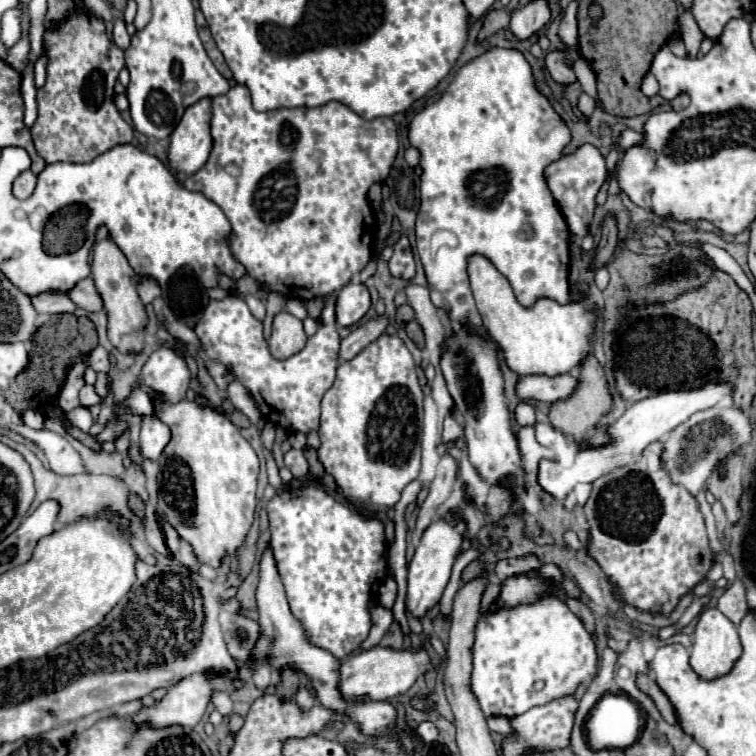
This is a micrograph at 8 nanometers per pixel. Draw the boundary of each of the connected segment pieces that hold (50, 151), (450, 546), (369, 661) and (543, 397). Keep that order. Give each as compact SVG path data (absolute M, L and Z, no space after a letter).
M79 7L65 21L45 31L43 53L47 57L47 81L37 91L39 117L31 127L37 153L47 163L89 163L115 145L131 143L133 127L123 121L113 103L113 87L125 59L109 39L103 19Z
M433 521L423 537L421 537L421 543L409 563L409 589L407 589L407 611L415 617L415 619L423 619L427 615L427 611L431 611L441 595L443 595L443 589L449 581L449 575L451 575L451 567L455 563L455 557L459 553L459 545L461 545L461 539L463 539L463 533L465 533L465 523L461 521L457 527L451 527L447 525L445 521Z
M373 647L369 651L355 653L341 661L339 665L339 693L343 701L357 703L357 701L385 701L405 693L415 679L429 669L429 657L425 651L393 651L387 647Z
M565 373L557 377L547 377L547 375L527 375L519 379L517 383L517 395L527 401L543 401L543 403L557 403L569 397L577 389L577 373Z

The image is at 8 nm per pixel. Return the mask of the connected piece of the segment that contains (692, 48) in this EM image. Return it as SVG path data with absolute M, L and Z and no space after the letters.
M689 11L679 15L679 29L681 29L681 39L683 39L685 47L687 47L687 55L697 57L699 45L707 37L705 37L705 33L701 33L699 25L695 23L695 19L693 19L693 15Z

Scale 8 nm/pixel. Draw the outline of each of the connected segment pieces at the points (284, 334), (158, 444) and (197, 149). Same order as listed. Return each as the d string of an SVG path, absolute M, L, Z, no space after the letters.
M277 313L273 319L273 331L269 337L269 349L275 359L287 359L305 347L307 335L303 323L291 313Z
M143 417L143 421L141 421L141 455L145 459L157 461L169 441L171 441L171 433L165 423L161 423L157 417Z
M201 99L185 109L185 115L177 123L175 131L169 137L167 163L173 171L193 175L199 167L205 165L211 151L211 133L209 133L211 101Z

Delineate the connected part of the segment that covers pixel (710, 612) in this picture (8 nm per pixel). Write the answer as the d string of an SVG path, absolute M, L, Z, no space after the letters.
M711 607L703 609L693 633L691 659L689 659L691 669L705 681L713 681L717 677L727 675L739 657L741 657L741 641L737 635L737 627L719 609L711 609Z

